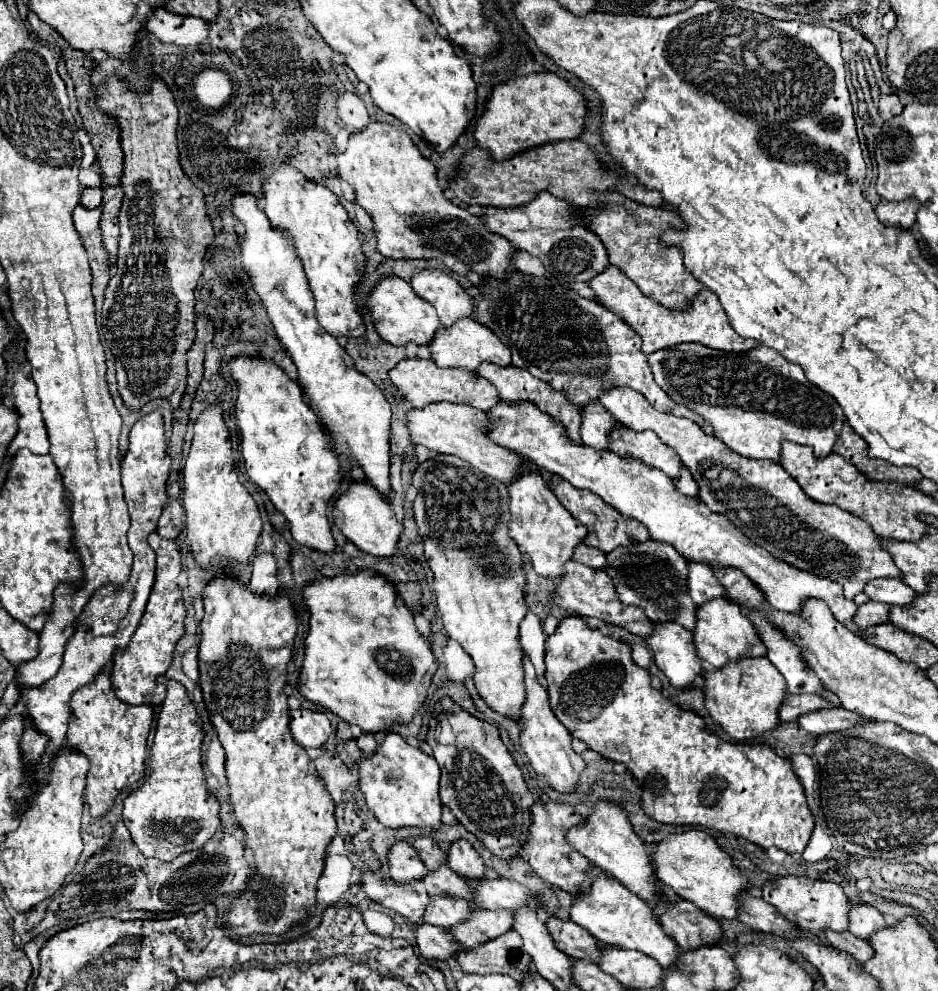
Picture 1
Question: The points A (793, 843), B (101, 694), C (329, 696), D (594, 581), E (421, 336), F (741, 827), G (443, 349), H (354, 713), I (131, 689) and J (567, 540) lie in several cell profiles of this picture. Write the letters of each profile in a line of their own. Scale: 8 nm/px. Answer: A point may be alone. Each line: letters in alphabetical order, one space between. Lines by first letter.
A F
B
C H
D
E
G
I
J

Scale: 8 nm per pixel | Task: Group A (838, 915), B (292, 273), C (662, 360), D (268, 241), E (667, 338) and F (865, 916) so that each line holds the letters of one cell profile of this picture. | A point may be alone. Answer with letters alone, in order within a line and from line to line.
A
B D
C
E
F

